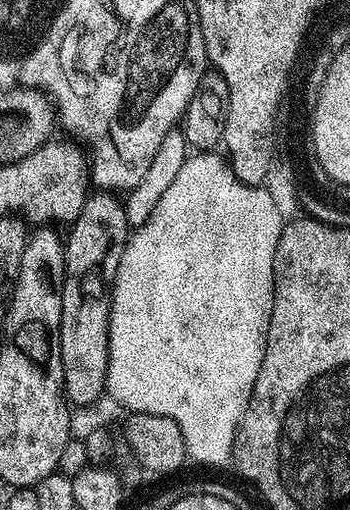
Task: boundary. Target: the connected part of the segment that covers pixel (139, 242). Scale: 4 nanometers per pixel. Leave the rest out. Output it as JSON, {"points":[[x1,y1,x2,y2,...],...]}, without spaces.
{"points":[[194,152,192,155,186,156,183,167,179,167,179,175,175,175,175,180,171,182,171,187,167,187,167,191,163,191,163,199,159,199,159,204,155,207,155,211,149,216,147,223,138,226,137,232,129,239,125,246,125,250,123,251,123,255,119,259,117,278,113,280,111,300,109,302,109,370,105,376,107,393,120,401,129,413,150,413,151,415,163,415,164,417,175,419,175,423,179,423,179,427,183,431,186,454,188,454,192,460,194,457,201,465,221,465,224,461,227,461,227,459,232,458,235,427,241,423,243,403,249,399,251,388,259,375,259,367,261,366,261,360,265,354,265,333,269,330,269,316,273,310,273,260,275,259,275,247,279,243,279,237,281,235,277,225,277,209,274,209,274,206,275,202,271,199,271,196,266,195,266,193,257,193,255,187,247,186,242,183,233,173,233,168,229,165,228,160,226,160,220,152]]}

